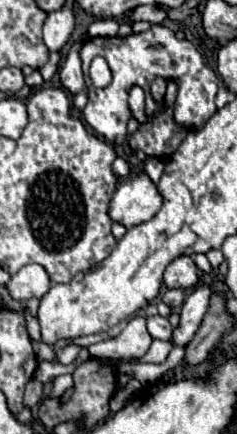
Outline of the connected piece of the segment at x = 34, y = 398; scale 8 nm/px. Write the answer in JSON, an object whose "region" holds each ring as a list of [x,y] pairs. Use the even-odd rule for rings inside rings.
{"region":[[[31,379],[27,383],[27,389],[25,389],[25,405],[33,407],[41,401],[41,397],[43,397],[43,383],[37,379]]]}

